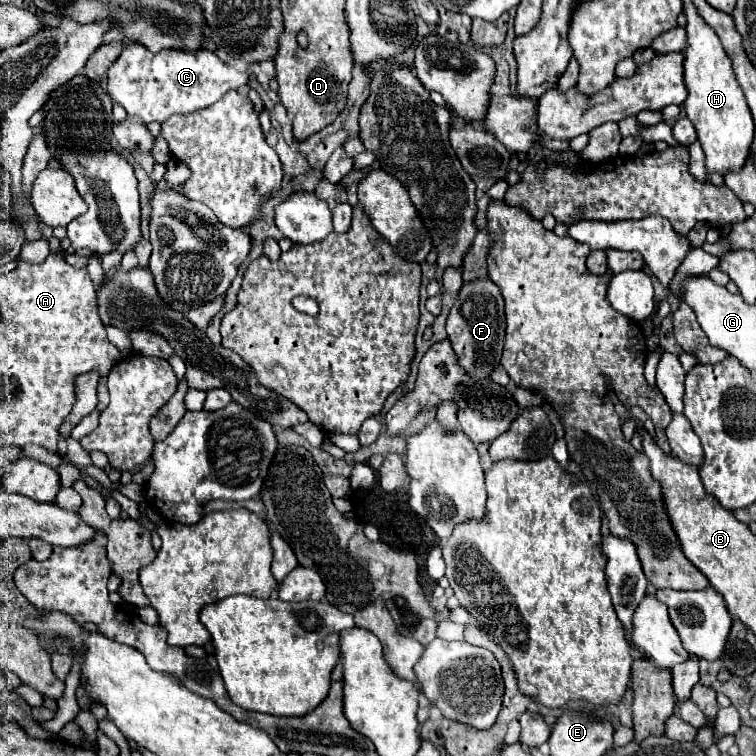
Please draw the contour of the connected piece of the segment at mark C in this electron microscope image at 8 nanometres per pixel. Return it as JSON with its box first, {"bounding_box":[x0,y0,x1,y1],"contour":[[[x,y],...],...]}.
{"bounding_box":[105,44,247,124],"contour":[[[129,44],[123,48],[119,60],[109,68],[109,80],[105,84],[107,94],[119,102],[121,106],[125,106],[127,114],[131,116],[139,116],[145,124],[157,120],[157,122],[165,122],[169,116],[173,114],[189,114],[201,108],[207,108],[211,104],[215,104],[225,92],[229,90],[239,90],[243,86],[247,86],[247,72],[239,72],[231,66],[227,66],[223,60],[219,60],[219,56],[215,52],[209,50],[197,50],[197,52],[187,52],[187,50],[161,50],[157,54],[149,52],[145,46],[141,44]]]}

